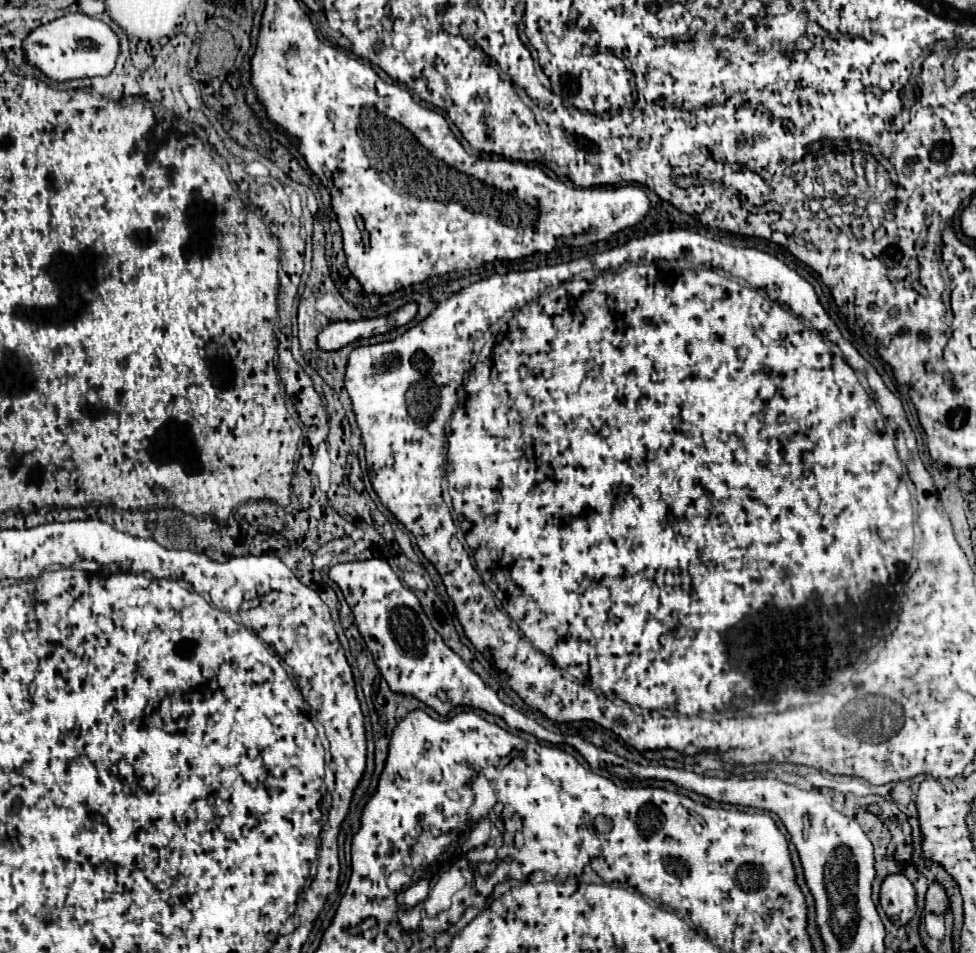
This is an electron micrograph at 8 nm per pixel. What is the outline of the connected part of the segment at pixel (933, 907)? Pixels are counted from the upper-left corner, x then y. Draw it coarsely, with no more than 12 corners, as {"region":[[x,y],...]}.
{"region":[[934,882],[926,892],[924,912],[950,916],[944,888]]}

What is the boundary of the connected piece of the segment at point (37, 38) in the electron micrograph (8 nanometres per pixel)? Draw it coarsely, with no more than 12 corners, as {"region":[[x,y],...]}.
{"region":[[74,12],[22,40],[54,82],[108,76],[120,52],[102,20]]}

